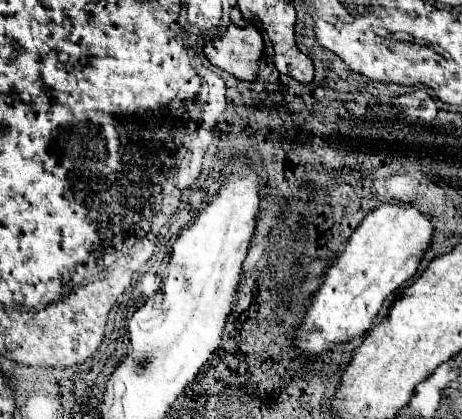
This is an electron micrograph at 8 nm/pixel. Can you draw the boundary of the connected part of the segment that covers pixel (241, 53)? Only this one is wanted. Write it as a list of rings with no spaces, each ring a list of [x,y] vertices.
[[[230,25],[222,37],[206,43],[204,55],[214,67],[252,83],[258,77],[258,61],[264,57],[264,41],[252,25],[246,29]]]

